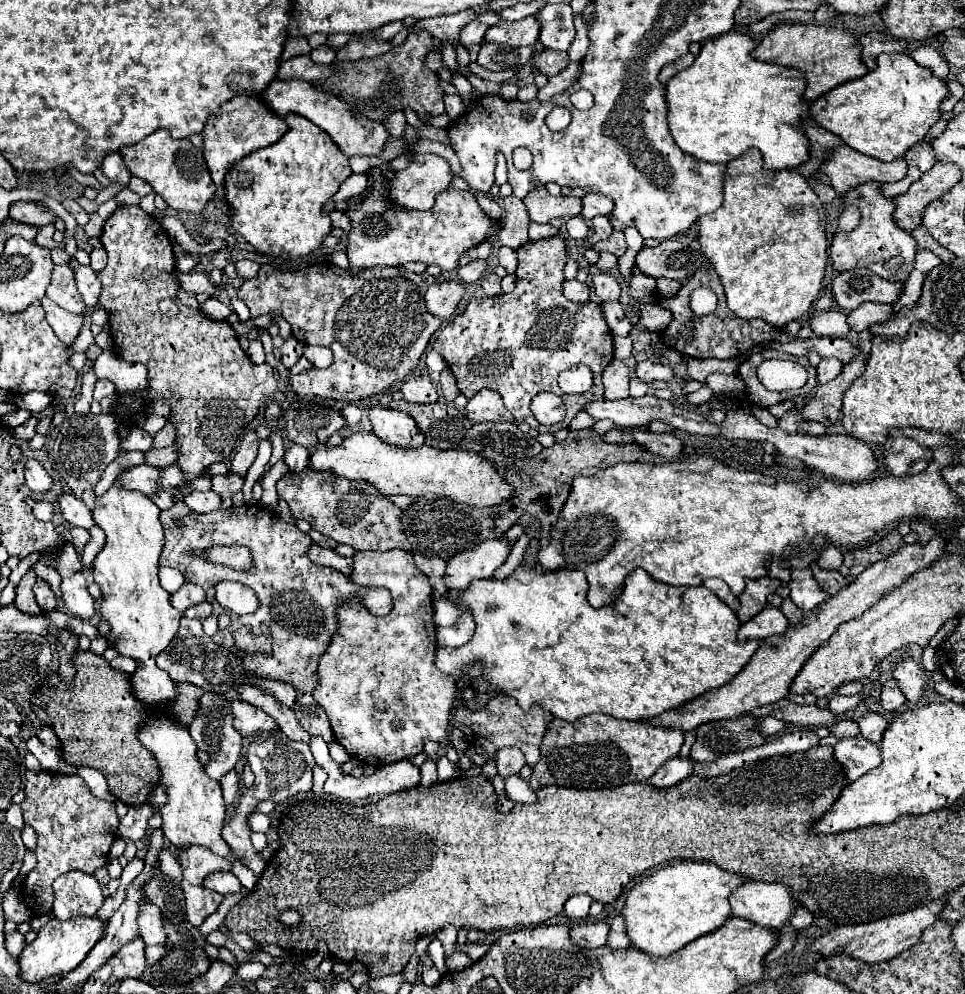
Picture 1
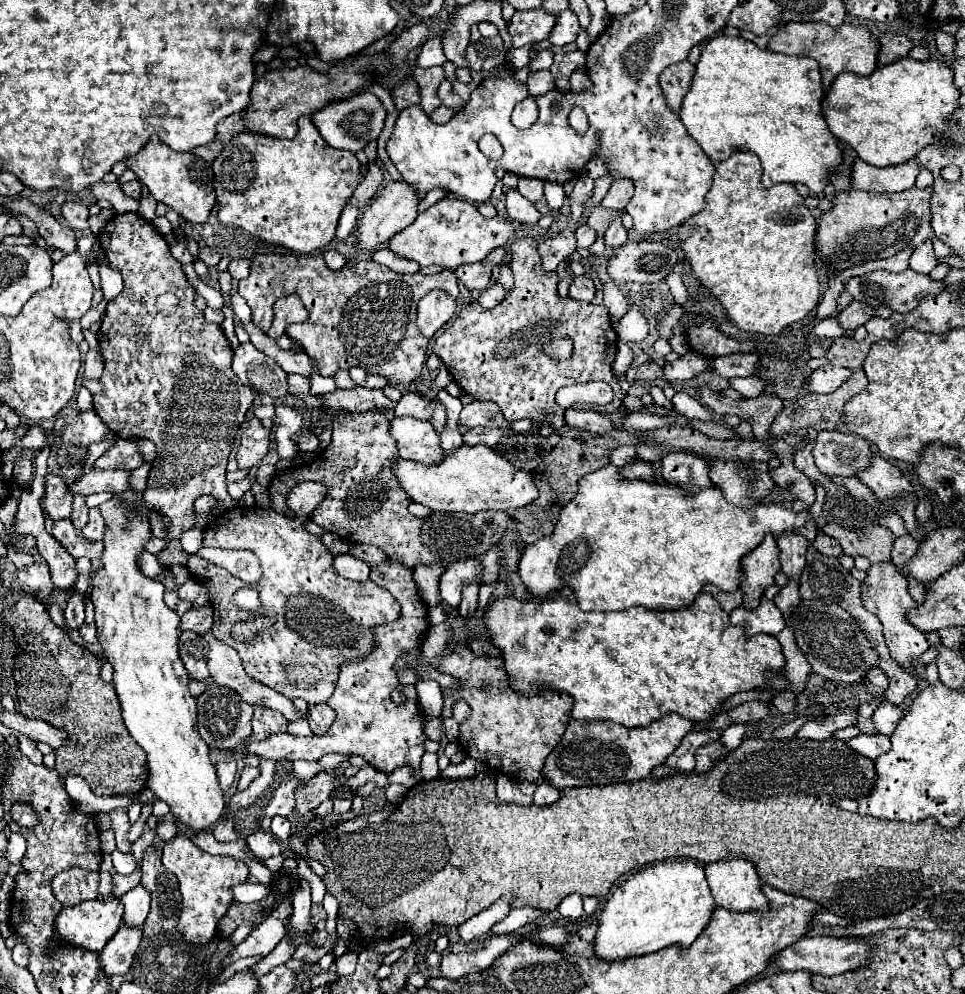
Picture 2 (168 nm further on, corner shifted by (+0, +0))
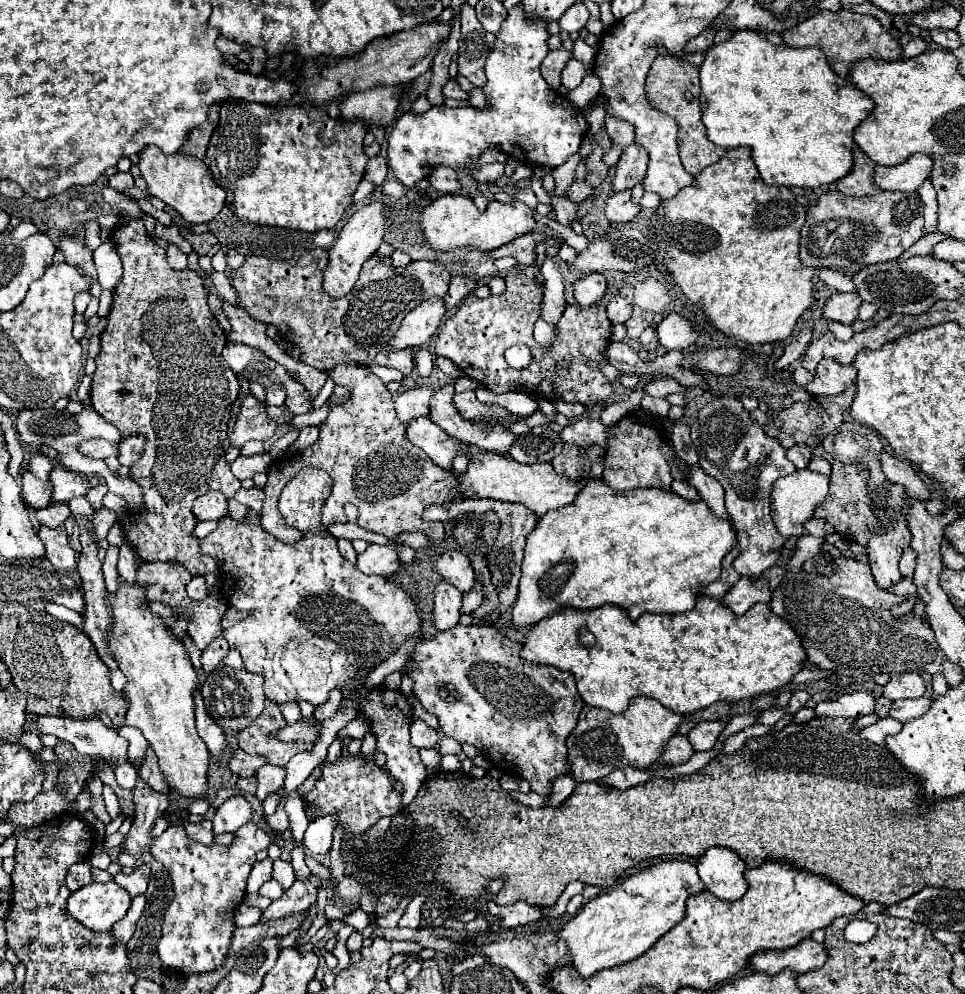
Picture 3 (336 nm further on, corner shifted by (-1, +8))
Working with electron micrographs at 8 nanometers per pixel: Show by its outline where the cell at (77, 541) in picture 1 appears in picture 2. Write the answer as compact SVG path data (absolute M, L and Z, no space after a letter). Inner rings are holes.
M61 519L61 521L55 521L53 523L53 529L51 529L51 535L75 557L89 557L89 559L99 559L103 555L104 544L103 541L87 541L83 539L73 523L69 519Z

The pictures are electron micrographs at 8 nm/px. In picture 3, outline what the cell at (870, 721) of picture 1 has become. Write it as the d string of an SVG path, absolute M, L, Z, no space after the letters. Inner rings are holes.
M920 697L920 699L898 699L890 707L890 717L898 721L908 721L914 717L920 717L928 711L930 707L930 697Z

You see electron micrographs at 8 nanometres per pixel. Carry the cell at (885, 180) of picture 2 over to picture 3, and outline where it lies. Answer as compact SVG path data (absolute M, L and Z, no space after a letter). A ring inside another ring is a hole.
M912 155L896 167L876 165L874 183L888 191L916 191L926 177L930 177L932 159L928 155Z

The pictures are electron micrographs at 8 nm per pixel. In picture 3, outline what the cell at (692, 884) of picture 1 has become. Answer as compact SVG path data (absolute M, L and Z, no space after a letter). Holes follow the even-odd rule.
M664 859L634 875L628 875L612 891L602 891L590 899L558 933L572 953L572 965L580 977L590 977L600 969L616 967L644 955L666 931L686 915L688 897L704 891L696 863Z

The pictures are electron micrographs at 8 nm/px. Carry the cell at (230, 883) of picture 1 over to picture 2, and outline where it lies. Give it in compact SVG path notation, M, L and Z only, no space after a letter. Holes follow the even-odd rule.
M243 883L239 887L233 887L235 899L243 903L259 903L261 899L267 897L267 891L271 891L271 885L261 883Z

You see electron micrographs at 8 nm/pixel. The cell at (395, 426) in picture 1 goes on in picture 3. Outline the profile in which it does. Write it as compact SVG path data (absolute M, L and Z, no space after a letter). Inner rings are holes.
M428 417L412 419L412 423L406 425L406 435L442 469L452 467L452 459L458 451L468 453L464 443L460 443L458 439L450 437L446 431L436 427Z

